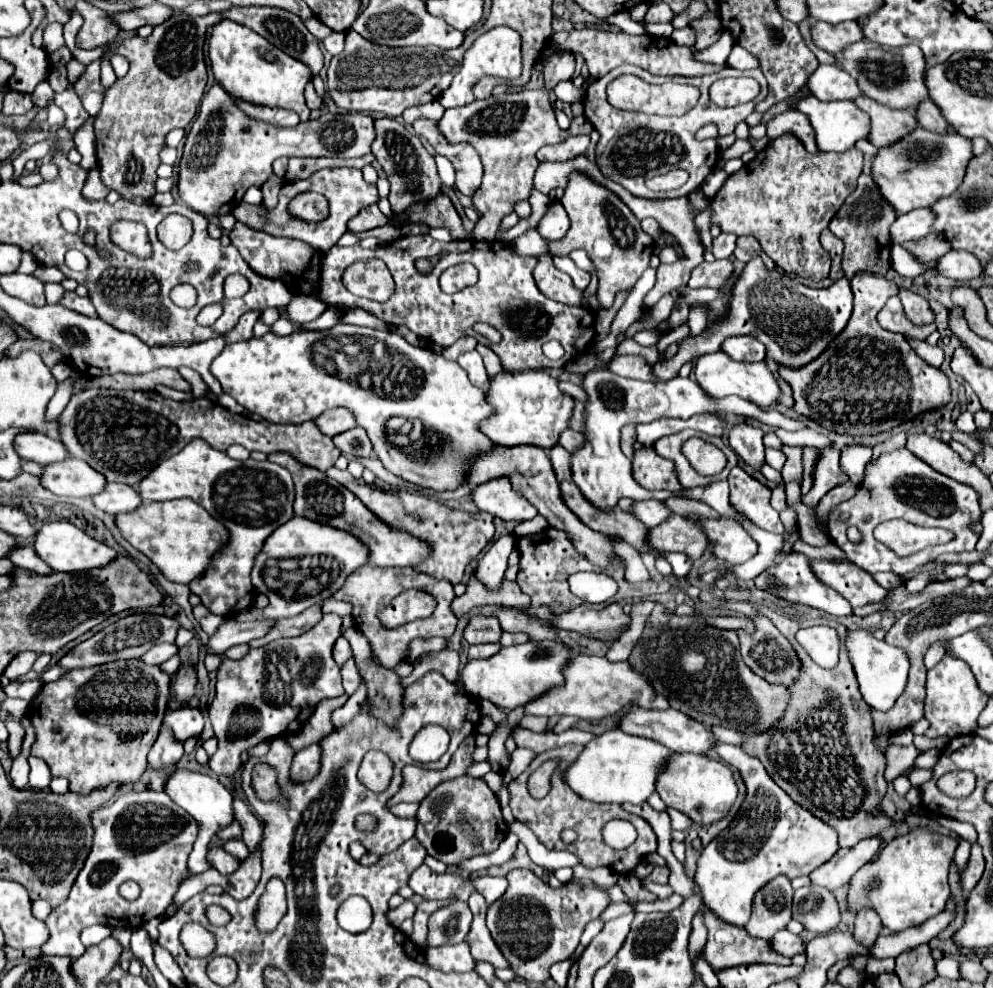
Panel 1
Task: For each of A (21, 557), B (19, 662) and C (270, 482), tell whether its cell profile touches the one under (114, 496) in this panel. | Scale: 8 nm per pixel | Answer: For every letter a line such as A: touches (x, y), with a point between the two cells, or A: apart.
A: apart
B: apart
C: touches (139, 495)

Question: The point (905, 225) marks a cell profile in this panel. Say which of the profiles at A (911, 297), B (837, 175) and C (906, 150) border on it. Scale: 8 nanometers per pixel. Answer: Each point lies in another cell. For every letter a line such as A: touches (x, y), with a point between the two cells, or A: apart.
A: apart
B: apart
C: touches (913, 209)

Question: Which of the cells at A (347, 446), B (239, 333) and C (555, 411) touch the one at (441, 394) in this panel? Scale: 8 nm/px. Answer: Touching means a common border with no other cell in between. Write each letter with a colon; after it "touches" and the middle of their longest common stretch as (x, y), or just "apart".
A: touches (367, 437)
B: touches (239, 341)
C: touches (483, 419)

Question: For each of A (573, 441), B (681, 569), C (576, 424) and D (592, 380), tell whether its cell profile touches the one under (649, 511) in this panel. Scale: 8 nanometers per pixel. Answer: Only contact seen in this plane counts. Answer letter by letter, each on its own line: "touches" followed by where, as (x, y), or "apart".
A: apart
B: apart
C: apart
D: touches (649, 499)

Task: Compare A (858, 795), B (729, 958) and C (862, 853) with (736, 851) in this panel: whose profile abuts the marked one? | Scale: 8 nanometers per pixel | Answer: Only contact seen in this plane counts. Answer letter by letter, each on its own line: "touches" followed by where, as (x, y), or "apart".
A: touches (789, 795)
B: touches (720, 919)
C: touches (825, 862)

